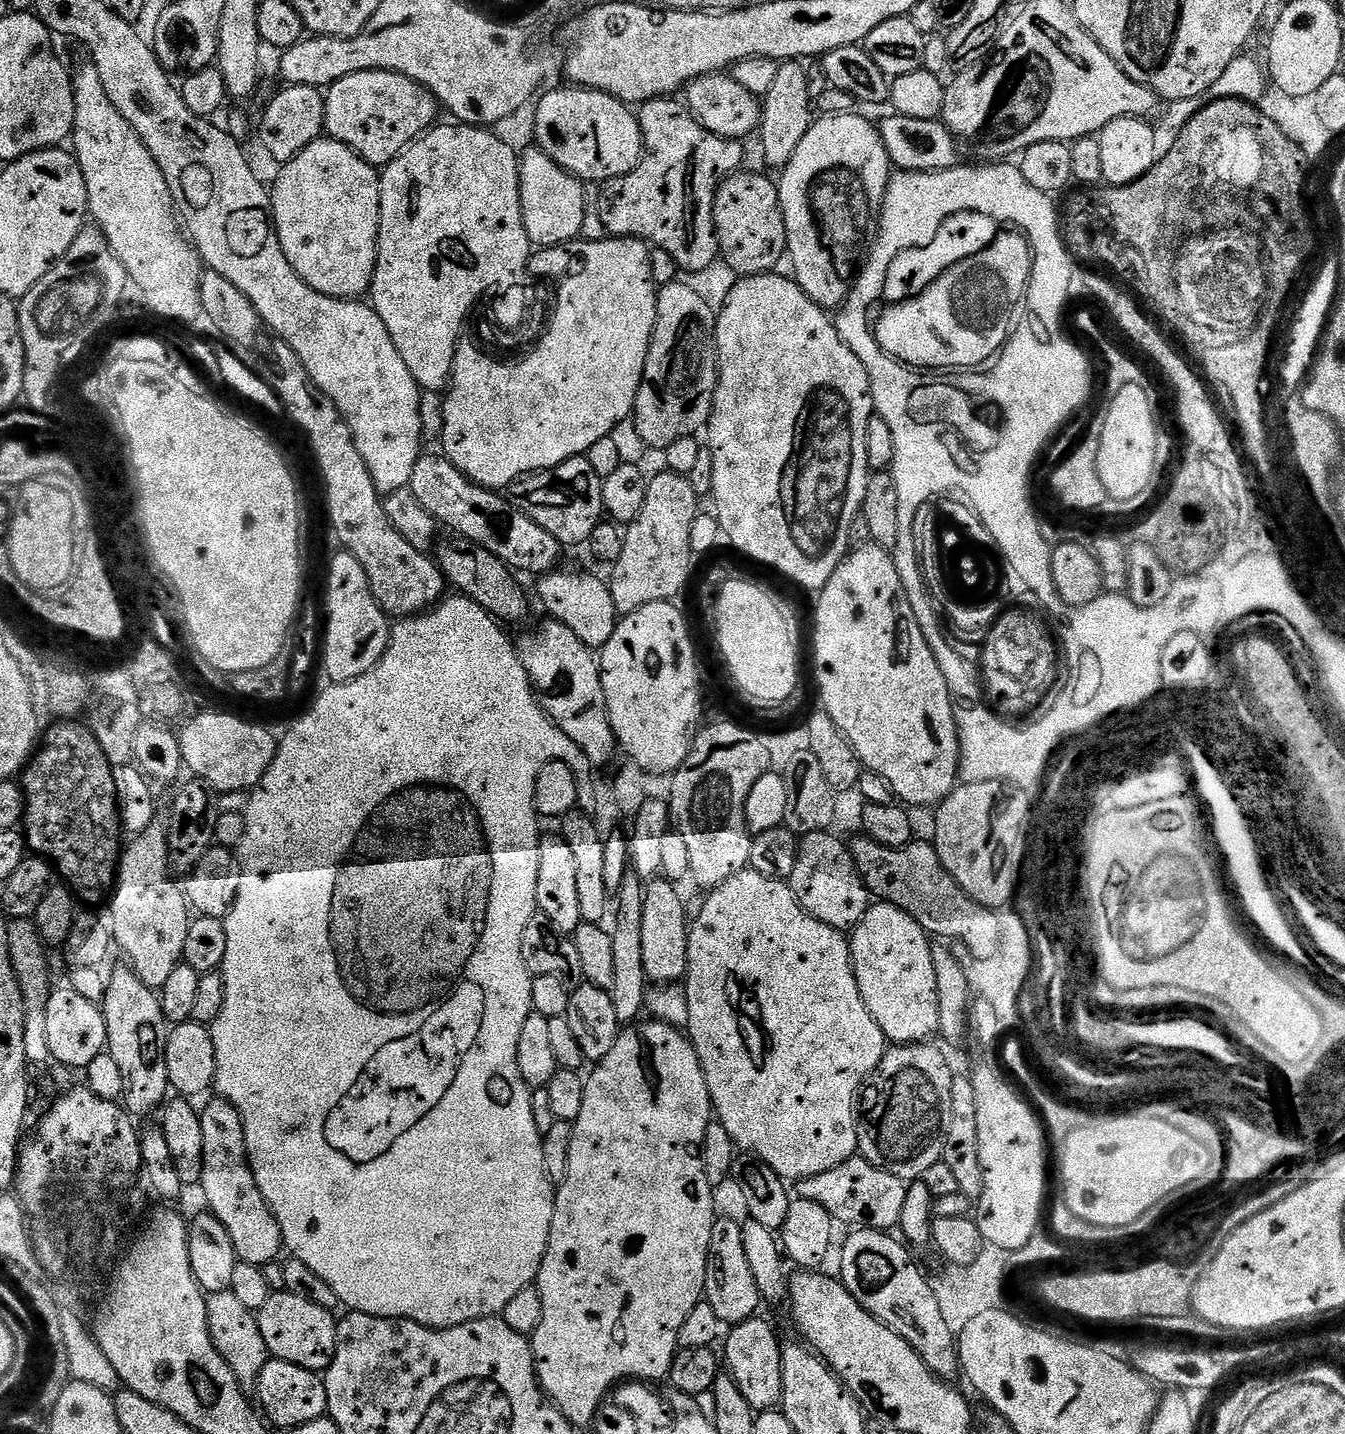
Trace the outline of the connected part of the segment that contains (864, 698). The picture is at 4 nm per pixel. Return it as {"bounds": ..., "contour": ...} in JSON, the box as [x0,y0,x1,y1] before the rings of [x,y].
{"bounds":[812,542,960,808],"contour":[[[864,542],[853,547],[834,570],[830,582],[826,582],[826,586],[819,589],[818,596],[820,601],[816,604],[816,633],[812,636],[812,644],[816,647],[816,684],[820,687],[820,700],[824,703],[821,704],[823,711],[828,712],[830,718],[834,718],[838,730],[846,734],[850,746],[854,746],[865,769],[886,778],[886,782],[892,787],[892,795],[897,801],[908,806],[926,806],[927,808],[940,805],[958,787],[960,775],[960,731],[956,725],[956,704],[946,686],[946,678],[938,666],[938,658],[934,658],[934,650],[930,650],[928,636],[922,634],[920,620],[914,618],[912,604],[902,590],[902,582],[898,578],[898,570],[892,561],[891,551],[887,548],[879,548],[871,542]]]}

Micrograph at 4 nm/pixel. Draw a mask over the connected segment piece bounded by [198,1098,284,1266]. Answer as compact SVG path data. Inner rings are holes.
M215 1098L205 1108L199 1109L202 1122L202 1178L199 1191L204 1191L204 1200L207 1211L218 1218L218 1222L226 1228L226 1234L230 1236L230 1242L234 1244L236 1259L241 1264L271 1264L281 1259L280 1252L284 1248L284 1239L280 1224L272 1216L270 1206L266 1198L262 1198L262 1190L258 1190L258 1182L254 1182L254 1174L248 1165L246 1154L246 1138L242 1118L238 1110L229 1100Z

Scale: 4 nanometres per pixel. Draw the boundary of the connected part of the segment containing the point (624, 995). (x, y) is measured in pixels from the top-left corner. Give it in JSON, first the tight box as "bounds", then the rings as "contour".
{"bounds":[610,871,650,1026],"contour":[[[629,871],[618,893],[620,905],[615,905],[616,921],[610,924],[614,942],[614,986],[610,989],[614,1011],[618,1014],[621,1025],[628,1026],[645,1011],[644,996],[650,989],[650,981],[642,966],[642,902],[645,885],[635,872]]]}

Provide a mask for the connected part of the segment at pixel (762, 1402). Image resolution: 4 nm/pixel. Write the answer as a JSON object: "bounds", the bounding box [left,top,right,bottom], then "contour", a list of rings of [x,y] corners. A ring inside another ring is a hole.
{"bounds":[722,1318,782,1413],"contour":[[[753,1318],[731,1325],[729,1332],[732,1333],[729,1336],[727,1333],[722,1340],[723,1363],[735,1380],[738,1390],[742,1390],[742,1398],[746,1398],[746,1402],[750,1402],[757,1413],[775,1409],[782,1398],[782,1340],[776,1337],[770,1321],[760,1319]]]}

